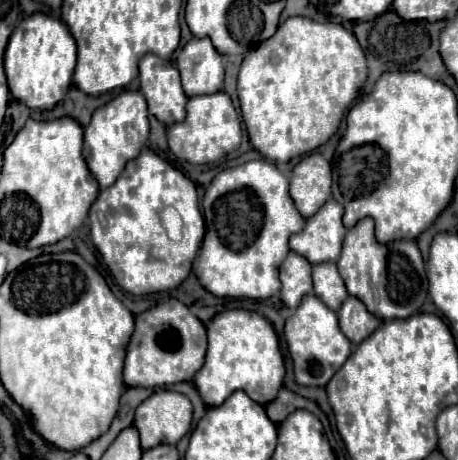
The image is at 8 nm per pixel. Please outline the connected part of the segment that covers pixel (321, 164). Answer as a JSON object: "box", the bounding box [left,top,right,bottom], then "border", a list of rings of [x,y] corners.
{"box":[291,153,331,217],"border":[[[321,153],[303,157],[291,173],[291,197],[299,213],[311,217],[331,197],[331,165]]]}

